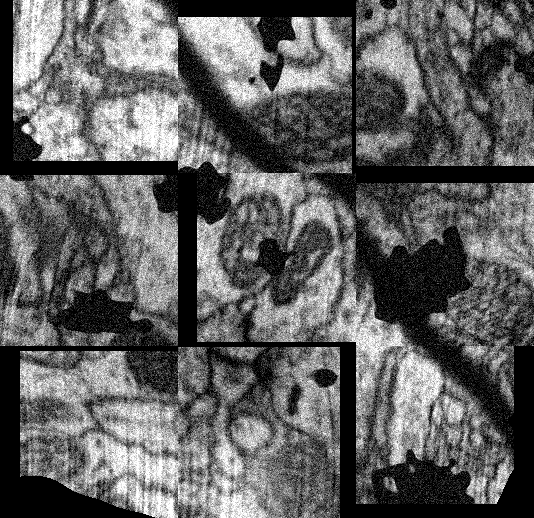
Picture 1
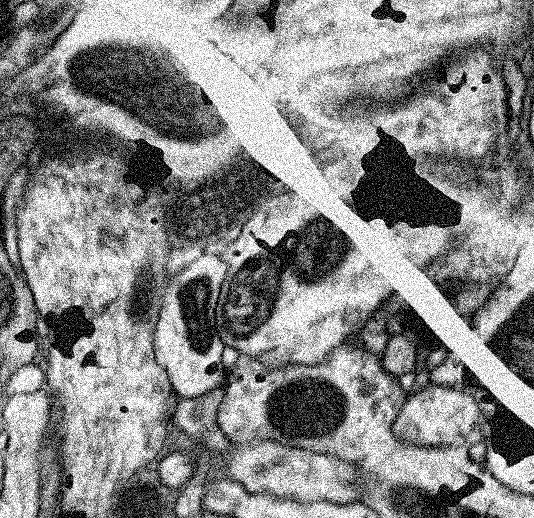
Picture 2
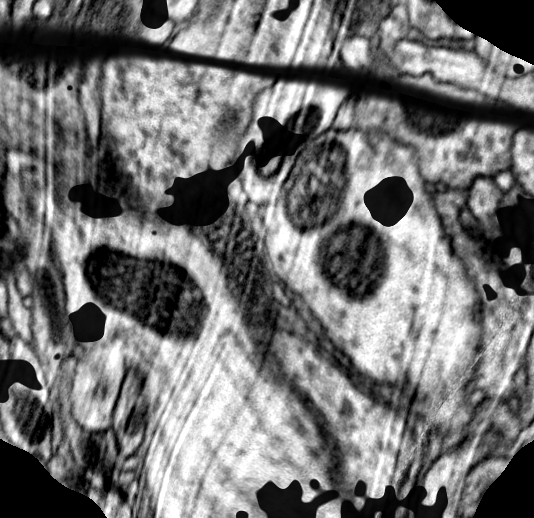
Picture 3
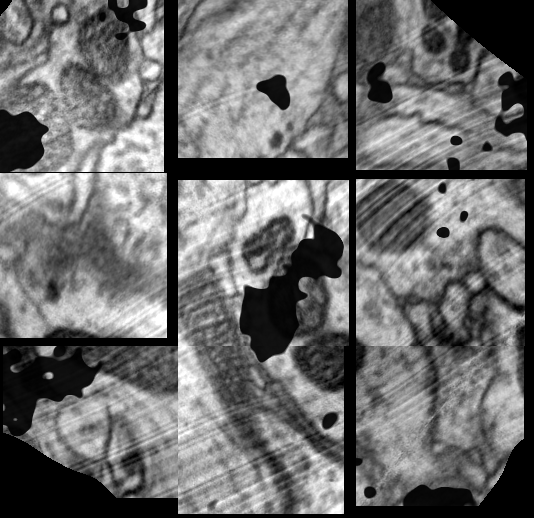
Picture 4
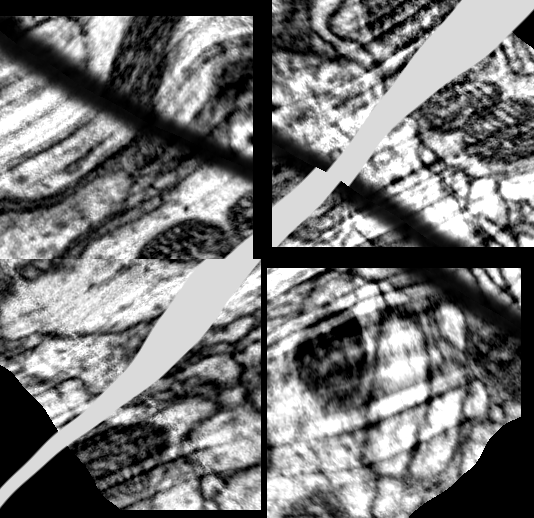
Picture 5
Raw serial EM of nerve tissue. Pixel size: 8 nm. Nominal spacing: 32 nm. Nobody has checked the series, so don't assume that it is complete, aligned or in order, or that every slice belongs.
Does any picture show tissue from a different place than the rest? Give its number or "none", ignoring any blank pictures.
none

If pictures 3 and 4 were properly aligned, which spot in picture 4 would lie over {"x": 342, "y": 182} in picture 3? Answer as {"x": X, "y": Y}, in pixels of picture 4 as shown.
{"x": 322, "y": 299}

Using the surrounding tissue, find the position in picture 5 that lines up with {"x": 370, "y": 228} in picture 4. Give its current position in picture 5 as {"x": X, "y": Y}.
{"x": 330, "y": 324}

